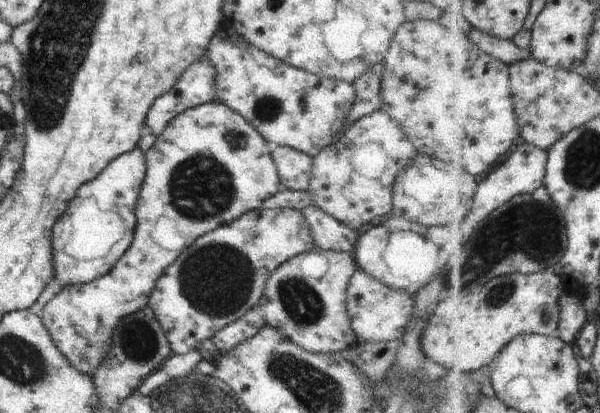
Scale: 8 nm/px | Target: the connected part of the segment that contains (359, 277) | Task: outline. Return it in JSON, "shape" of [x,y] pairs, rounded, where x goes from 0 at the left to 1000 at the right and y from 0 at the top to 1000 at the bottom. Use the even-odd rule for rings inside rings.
{"shape":[[[592,654],[580,685],[577,746],[595,821],[617,828],[665,828],[687,765],[692,714],[652,700],[647,690]]]}

